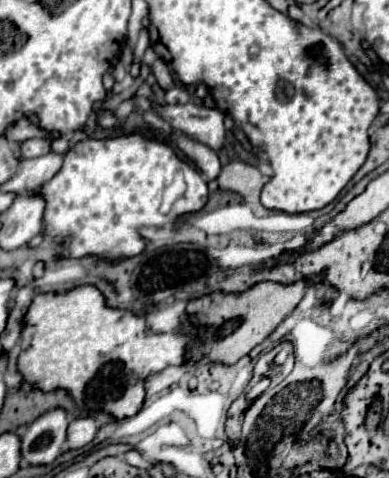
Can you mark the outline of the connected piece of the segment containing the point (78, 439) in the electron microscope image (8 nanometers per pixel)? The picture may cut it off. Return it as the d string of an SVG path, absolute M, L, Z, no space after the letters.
M92 417L74 419L68 425L68 435L66 435L68 449L80 449L80 447L88 445L94 439L96 431L98 431L98 427L96 427L96 421Z

